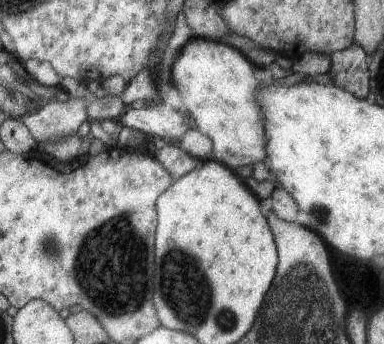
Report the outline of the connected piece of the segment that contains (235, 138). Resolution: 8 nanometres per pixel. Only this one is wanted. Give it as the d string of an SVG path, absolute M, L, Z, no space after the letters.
M190 37L176 54L170 72L170 79L177 86L182 101L181 109L191 119L193 127L212 141L212 159L238 171L243 165L264 161L266 154L267 136L264 134L264 120L256 100L256 91L261 86L265 87L277 82L285 85L304 83L306 78L303 73L292 72L276 81L257 81L251 73L251 63L237 51L237 48L231 49L230 45L223 45L223 41L193 37Z

